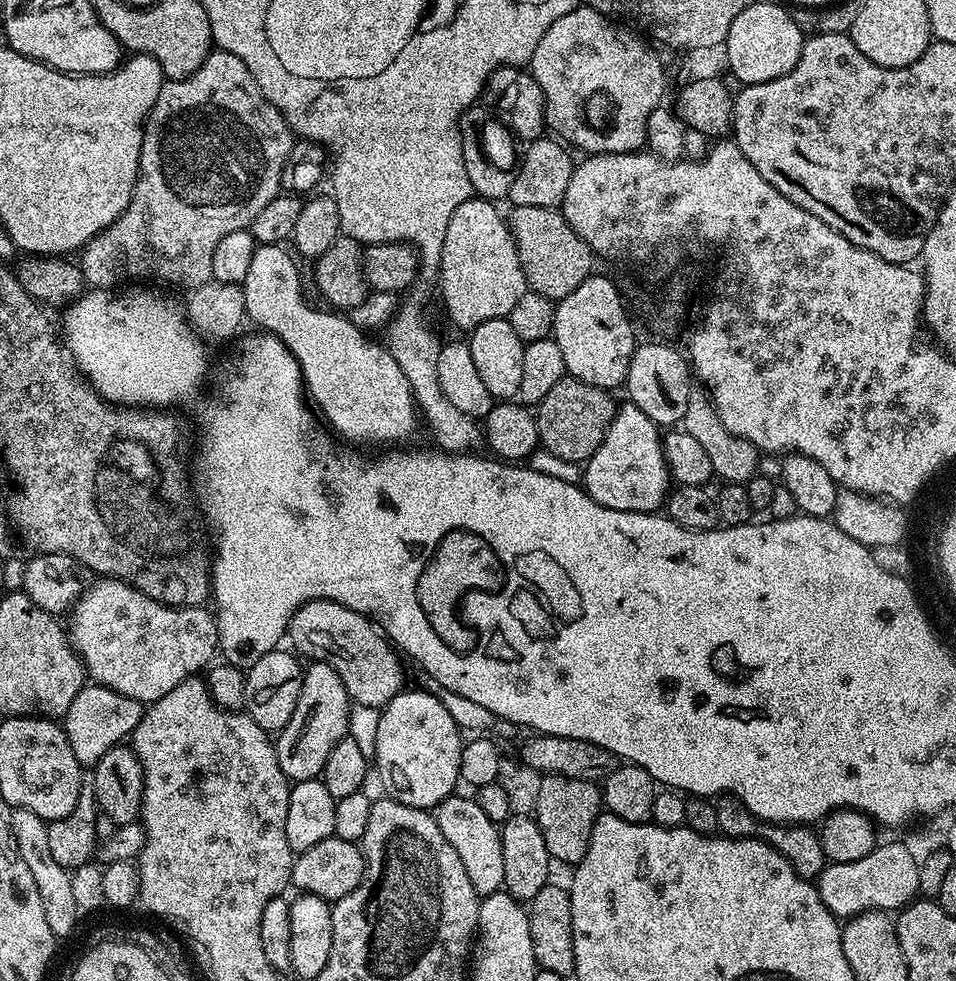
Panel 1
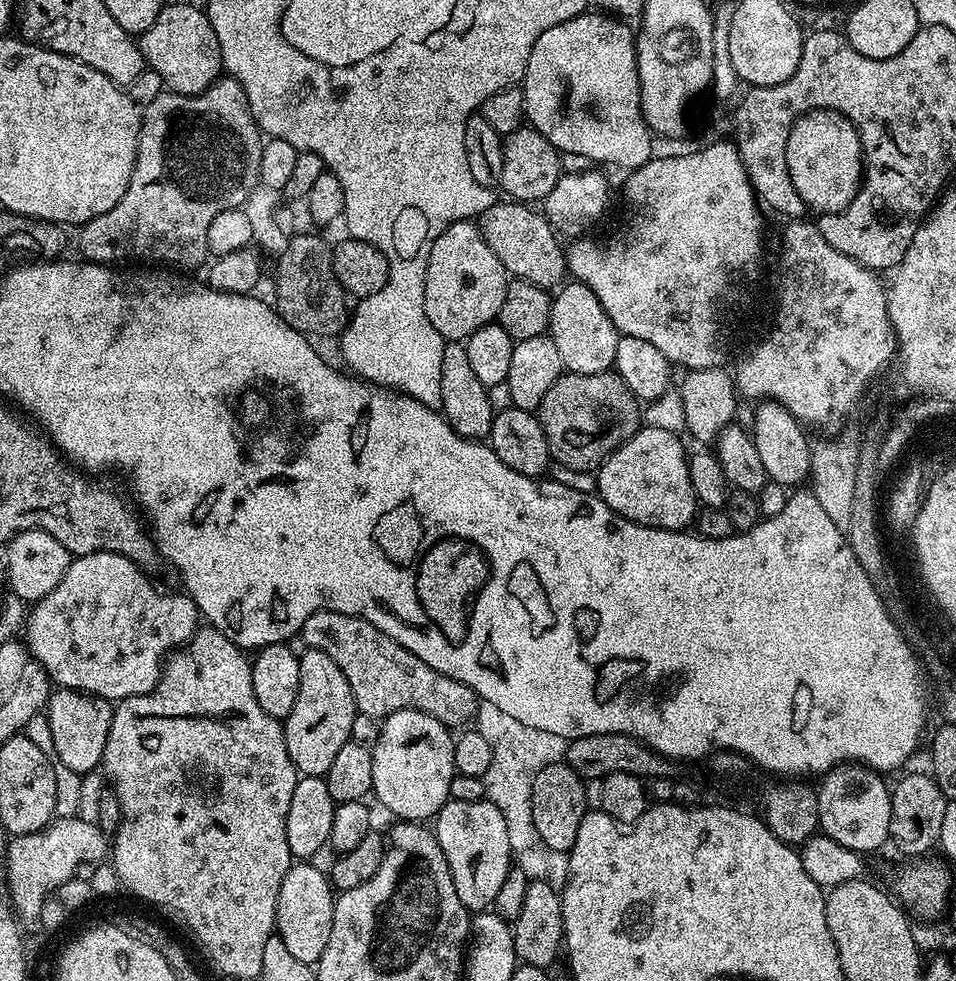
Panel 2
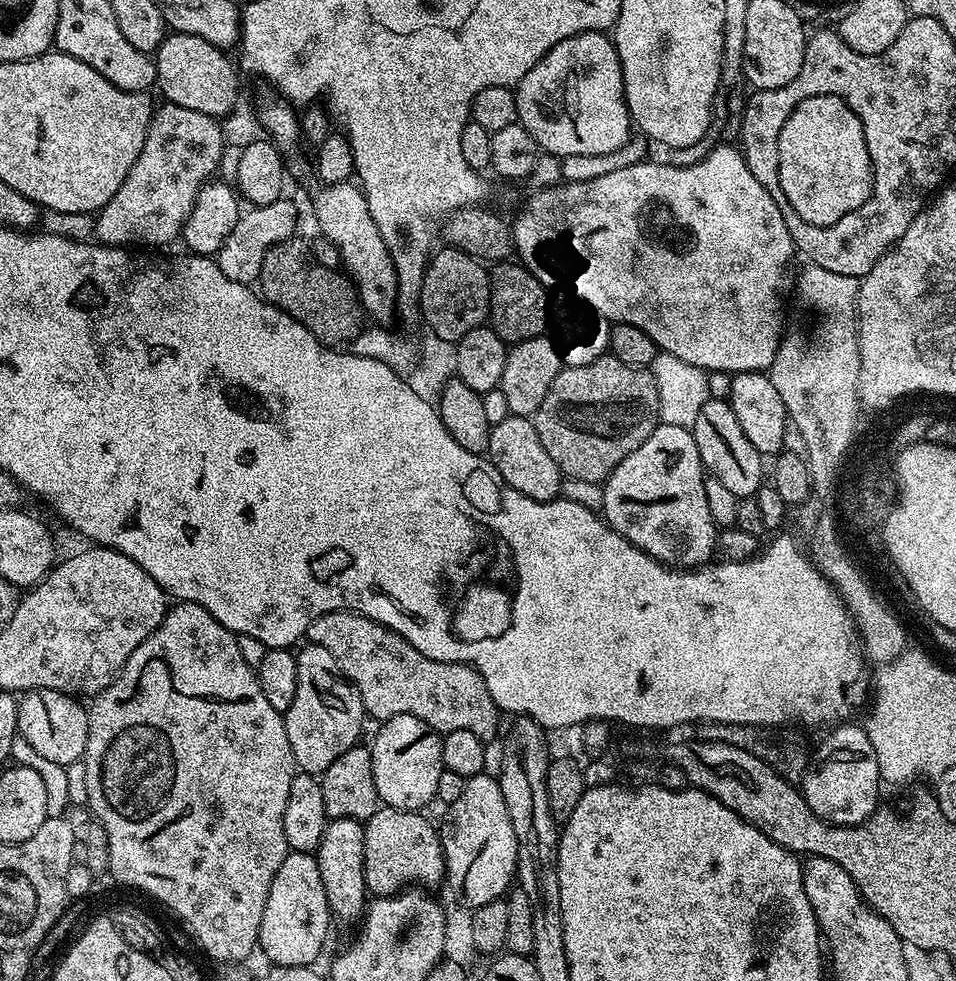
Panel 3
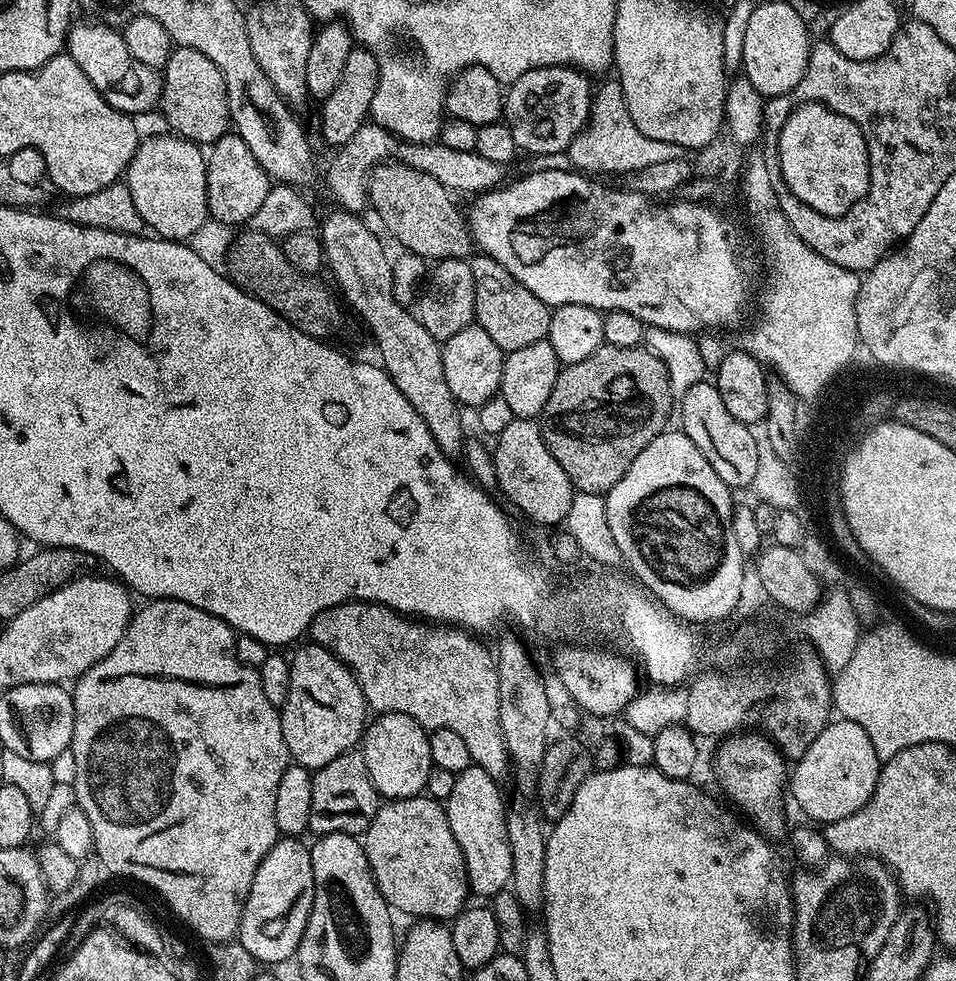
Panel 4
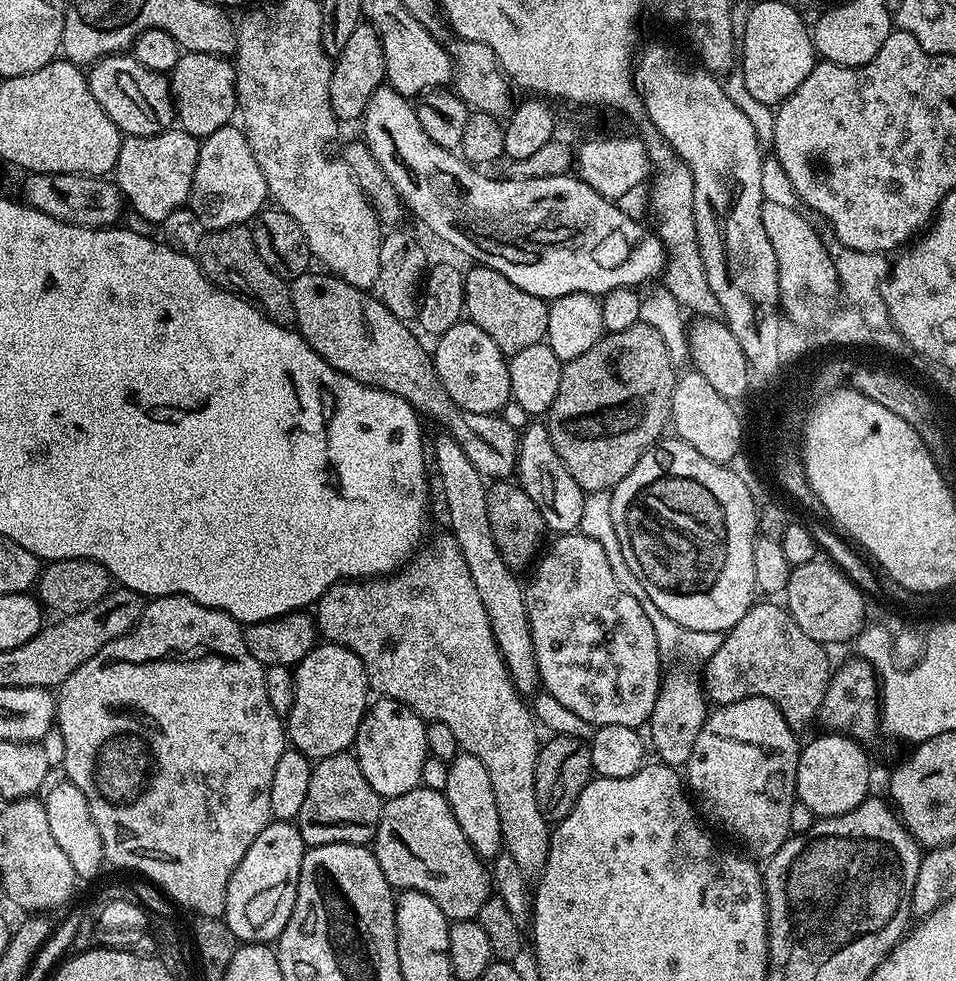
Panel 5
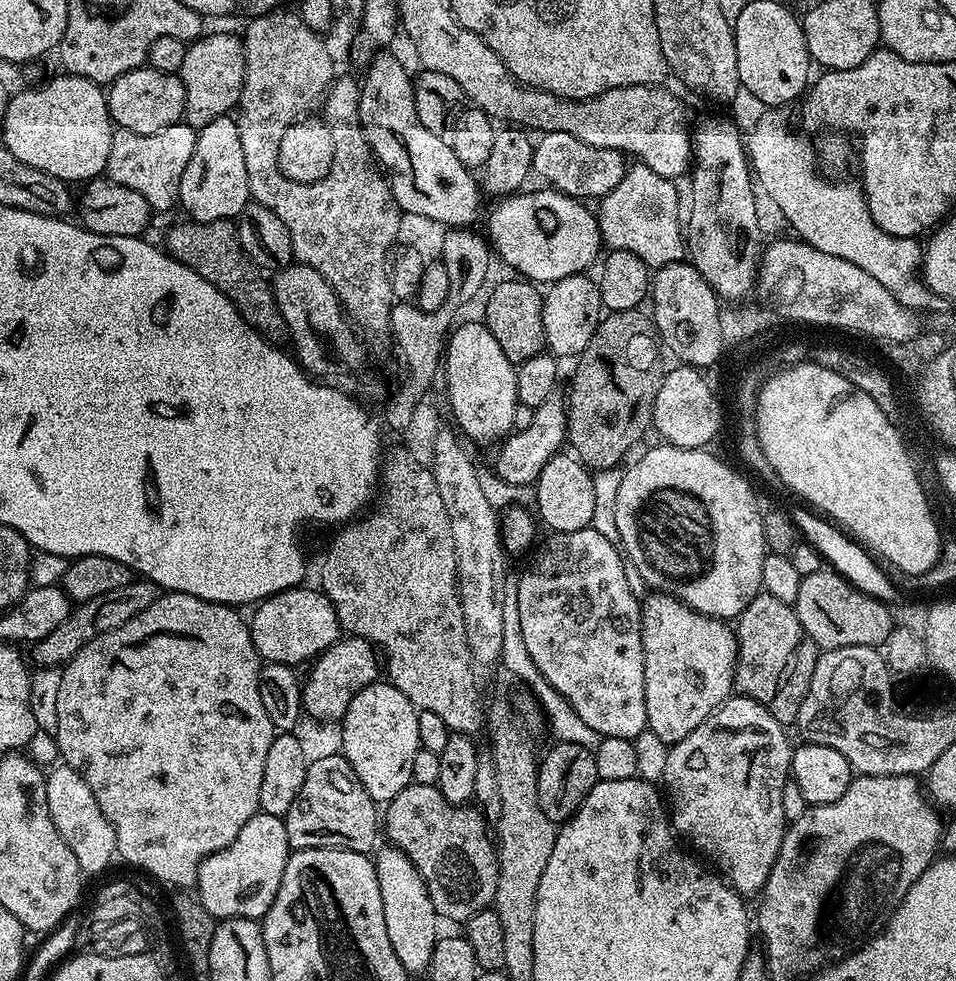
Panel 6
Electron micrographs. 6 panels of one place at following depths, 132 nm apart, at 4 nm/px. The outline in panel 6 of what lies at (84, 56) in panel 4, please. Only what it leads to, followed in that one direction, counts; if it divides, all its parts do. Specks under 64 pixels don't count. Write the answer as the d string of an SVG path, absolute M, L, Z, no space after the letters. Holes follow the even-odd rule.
M141 66L122 74L117 80L107 85L108 114L116 128L125 128L134 134L158 134L166 126L181 123L184 115L184 87L179 75L170 72L159 72L147 66Z

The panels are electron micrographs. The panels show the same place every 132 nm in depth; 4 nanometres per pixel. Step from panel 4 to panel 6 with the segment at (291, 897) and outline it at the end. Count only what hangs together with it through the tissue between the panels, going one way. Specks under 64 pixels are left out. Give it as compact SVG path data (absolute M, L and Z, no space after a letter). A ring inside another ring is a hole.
M259 811L250 822L246 822L246 826L242 826L242 830L238 830L238 838L234 838L230 846L218 850L200 864L194 885L195 895L217 921L230 918L259 921L270 910L278 886L282 886L282 874L289 855L283 819Z

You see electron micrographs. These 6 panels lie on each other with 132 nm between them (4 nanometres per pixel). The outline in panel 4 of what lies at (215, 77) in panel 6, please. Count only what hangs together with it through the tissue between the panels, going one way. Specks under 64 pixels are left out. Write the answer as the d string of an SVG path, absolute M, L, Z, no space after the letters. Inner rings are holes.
M179 46L173 47L170 62L162 69L162 87L160 90L159 111L164 111L164 120L171 131L185 140L193 140L201 146L211 146L217 140L229 135L232 128L230 106L226 94L226 82L222 82L222 70L206 58L206 54L198 54L198 50L190 50Z

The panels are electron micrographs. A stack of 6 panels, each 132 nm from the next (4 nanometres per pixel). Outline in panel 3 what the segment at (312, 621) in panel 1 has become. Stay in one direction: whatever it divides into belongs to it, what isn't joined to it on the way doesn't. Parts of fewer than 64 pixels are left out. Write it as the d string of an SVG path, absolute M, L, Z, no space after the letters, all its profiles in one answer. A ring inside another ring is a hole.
M327 612L314 618L306 640L334 654L334 662L338 662L342 674L358 690L365 713L371 719L373 716L376 722L389 720L398 714L410 714L422 718L422 722L426 722L426 726L435 732L443 734L450 730L470 730L470 734L478 734L478 738L485 742L495 741L501 731L502 713L490 690L486 690L486 682L470 664L451 664L426 658L426 654L414 650L414 646L410 646L410 642L403 640L397 632L391 632L386 626L360 616L357 612Z

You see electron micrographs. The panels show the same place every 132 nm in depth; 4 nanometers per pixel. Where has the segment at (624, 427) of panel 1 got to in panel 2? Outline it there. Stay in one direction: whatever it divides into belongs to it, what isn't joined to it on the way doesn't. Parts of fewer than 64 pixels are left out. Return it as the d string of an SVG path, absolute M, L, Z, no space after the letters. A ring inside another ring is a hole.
M644 426L621 448L611 452L595 473L598 494L606 502L606 506L622 518L633 520L636 524L665 528L671 532L687 529L698 515L698 501L694 494L694 486L690 486L689 453L684 452L684 444L680 438L677 433L670 430Z

